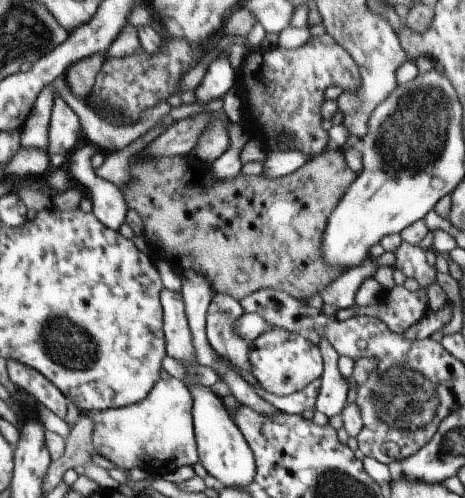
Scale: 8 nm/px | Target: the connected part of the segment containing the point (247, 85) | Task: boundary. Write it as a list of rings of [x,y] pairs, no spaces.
[[[326,32],[309,36],[301,47],[289,51],[278,45],[247,50],[235,77],[235,95],[246,106],[243,112],[248,119],[267,132],[267,137],[273,136],[280,149],[299,150],[307,157],[321,154],[327,143],[328,132],[321,128],[320,117],[323,90],[329,85],[343,90],[354,90],[360,85],[355,60]]]

